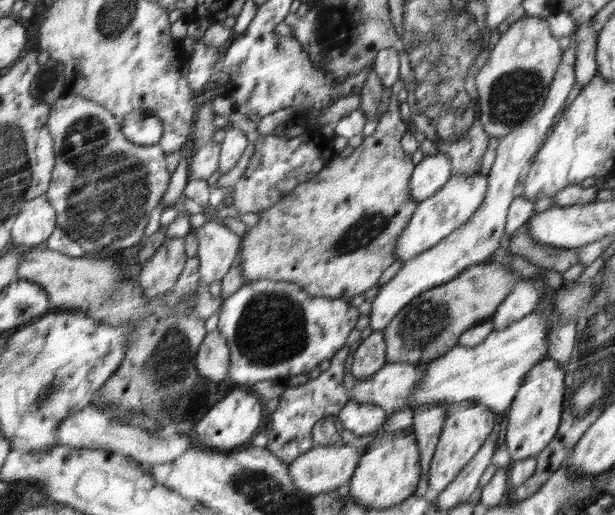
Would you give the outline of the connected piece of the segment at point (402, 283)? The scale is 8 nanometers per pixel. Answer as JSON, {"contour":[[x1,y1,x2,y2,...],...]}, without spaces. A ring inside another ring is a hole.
{"contour":[[574,31,569,37,570,46,563,54,563,61,557,69,553,85,550,86,542,109,533,118,526,119,517,129,512,129,509,134,496,139,498,144,495,163,493,163,492,170,487,175,486,196,479,211,464,226,459,227,459,230,456,230,454,234,443,239,438,246,430,247,422,254,408,259,389,282,380,286,373,302,366,305,366,312,371,317,369,326,371,326,373,332,382,331,384,327,387,327,391,319,421,292,457,277,470,265,490,264,492,262,494,258,492,253,495,253,495,250,500,247,510,204,516,198,515,191,519,177,541,149,555,123,557,113,561,111,567,95,569,95,573,84,576,83,574,67,577,36,576,31]]}

